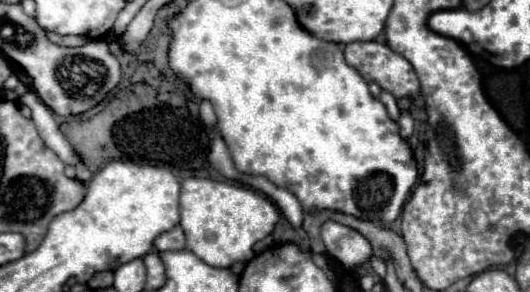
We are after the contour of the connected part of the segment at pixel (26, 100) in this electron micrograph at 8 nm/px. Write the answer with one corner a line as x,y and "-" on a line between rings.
26,91
18,101
20,101
20,105
30,107
32,121
34,121
42,141
46,143
46,147
50,147
66,165
76,165
80,161
80,157
76,155
76,151
72,149
68,139
60,133
52,111
38,99
38,95
34,91

